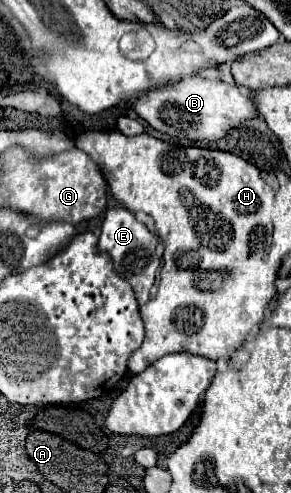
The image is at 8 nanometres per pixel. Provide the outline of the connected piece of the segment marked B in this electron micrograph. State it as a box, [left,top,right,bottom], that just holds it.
[131,78,257,140]

